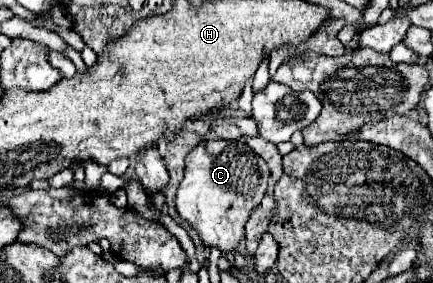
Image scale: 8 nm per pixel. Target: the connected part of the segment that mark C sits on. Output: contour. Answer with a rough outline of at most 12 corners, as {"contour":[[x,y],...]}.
{"contour":[[244,140],[186,156],[176,210],[228,254],[264,198],[268,164]]}

